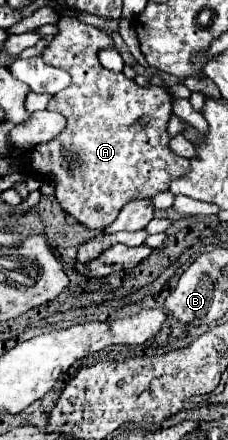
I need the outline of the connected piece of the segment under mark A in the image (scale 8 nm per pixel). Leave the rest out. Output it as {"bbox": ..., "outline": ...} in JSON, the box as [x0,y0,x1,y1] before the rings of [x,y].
{"bbox":[21,16,191,230],"outline":[[[61,16],[61,32],[43,50],[43,60],[71,74],[71,84],[57,92],[47,110],[57,110],[67,118],[65,130],[49,140],[47,144],[37,144],[33,150],[21,154],[25,168],[41,174],[37,178],[49,178],[55,184],[55,196],[65,212],[77,218],[83,226],[93,230],[107,228],[119,214],[119,210],[133,198],[153,198],[157,192],[169,190],[175,178],[187,174],[191,164],[169,150],[167,122],[173,114],[171,94],[161,86],[151,85],[141,88],[135,80],[127,78],[123,72],[111,72],[99,64],[99,50],[111,48],[113,41],[103,30],[87,26],[77,18]]]}

